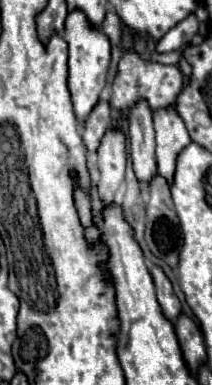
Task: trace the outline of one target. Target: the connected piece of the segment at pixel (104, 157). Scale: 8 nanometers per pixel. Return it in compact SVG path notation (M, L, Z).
M119 125L109 127L109 133L101 139L101 149L97 149L97 167L99 167L99 181L97 191L103 205L109 205L115 199L115 191L119 183L125 179L125 135Z

